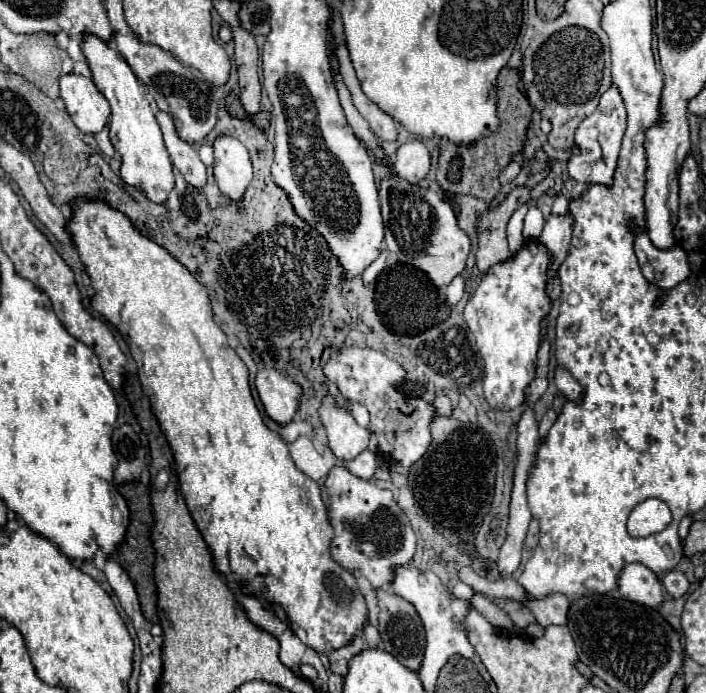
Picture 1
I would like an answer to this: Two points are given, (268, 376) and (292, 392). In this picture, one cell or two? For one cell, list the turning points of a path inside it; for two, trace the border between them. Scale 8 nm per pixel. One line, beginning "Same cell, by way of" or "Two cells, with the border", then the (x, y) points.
Same cell, by way of (279, 386)

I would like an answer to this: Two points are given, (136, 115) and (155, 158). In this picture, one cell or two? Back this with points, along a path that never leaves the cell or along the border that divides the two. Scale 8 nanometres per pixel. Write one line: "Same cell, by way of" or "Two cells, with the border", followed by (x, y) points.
Same cell, by way of (140, 139)

